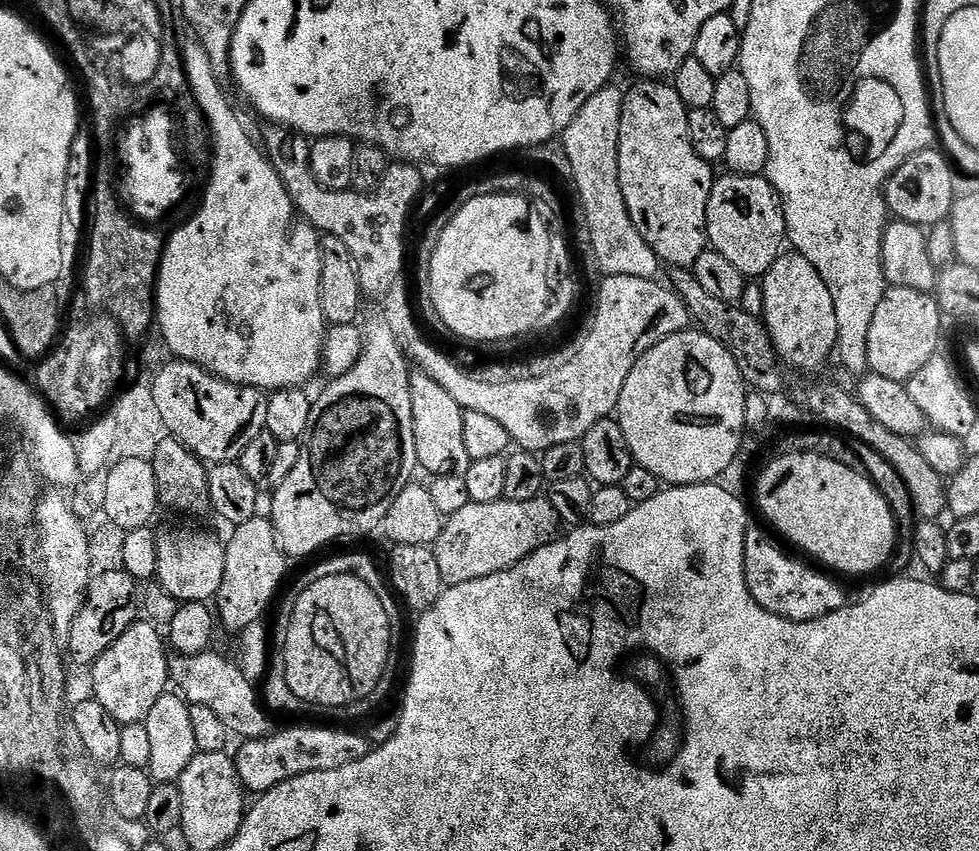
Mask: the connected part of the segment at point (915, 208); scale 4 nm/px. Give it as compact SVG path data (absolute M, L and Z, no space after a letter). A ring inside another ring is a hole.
M929 150L914 154L884 186L884 201L888 204L889 213L895 219L917 224L925 230L947 221L952 214L952 205L958 199L952 172L953 165L943 151Z

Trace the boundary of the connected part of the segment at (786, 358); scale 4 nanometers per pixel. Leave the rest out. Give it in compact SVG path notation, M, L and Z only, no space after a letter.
M782 254L774 262L774 266L770 266L770 270L762 278L762 284L764 284L762 319L764 327L768 329L768 338L772 341L777 357L789 369L790 367L820 368L831 356L833 359L838 338L838 318L834 314L834 298L830 290L826 290L826 282L822 282L818 270L814 270L814 266L806 262L806 258L795 254Z

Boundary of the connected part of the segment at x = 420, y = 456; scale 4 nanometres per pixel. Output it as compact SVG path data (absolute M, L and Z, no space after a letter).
M413 371L410 375L410 398L412 399L412 421L416 462L432 476L452 476L467 472L472 465L470 454L466 454L466 438L462 438L464 409L454 402L447 390L442 390L425 372Z

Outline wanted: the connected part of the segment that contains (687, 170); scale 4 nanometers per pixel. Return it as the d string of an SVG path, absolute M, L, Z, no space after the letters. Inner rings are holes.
M640 82L637 88L628 88L622 106L622 118L620 119L620 137L618 138L618 178L622 186L622 198L626 202L626 210L642 238L654 250L654 254L665 265L673 264L676 268L691 269L696 259L709 247L708 227L706 226L706 210L710 202L712 185L714 183L713 165L706 163L698 154L694 154L694 146L690 146L690 130L688 129L688 114L690 109L683 104L673 85L668 82Z

